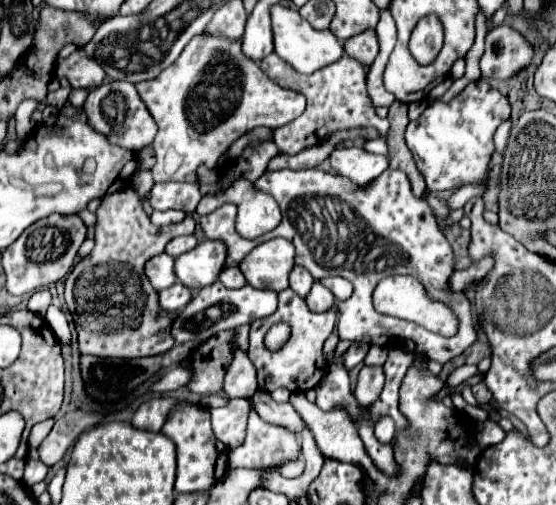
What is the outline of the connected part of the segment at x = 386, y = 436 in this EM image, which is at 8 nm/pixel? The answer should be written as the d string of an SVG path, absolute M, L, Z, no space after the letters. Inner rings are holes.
M381 417L375 425L375 437L381 443L391 443L393 435L395 435L395 423L391 421L391 417Z

